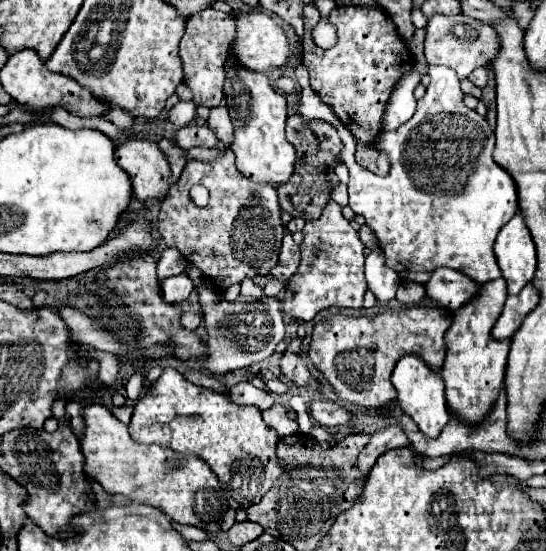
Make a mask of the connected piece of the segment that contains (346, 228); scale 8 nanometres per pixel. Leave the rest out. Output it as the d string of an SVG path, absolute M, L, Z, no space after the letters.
M331 200L321 214L319 220L305 224L305 240L301 244L301 266L293 276L291 290L293 294L285 294L283 312L293 320L313 320L315 314L329 306L347 306L361 308L363 294L367 290L367 282L363 276L363 260L365 246L359 240L357 230L351 228L349 220L345 220L342 207Z

